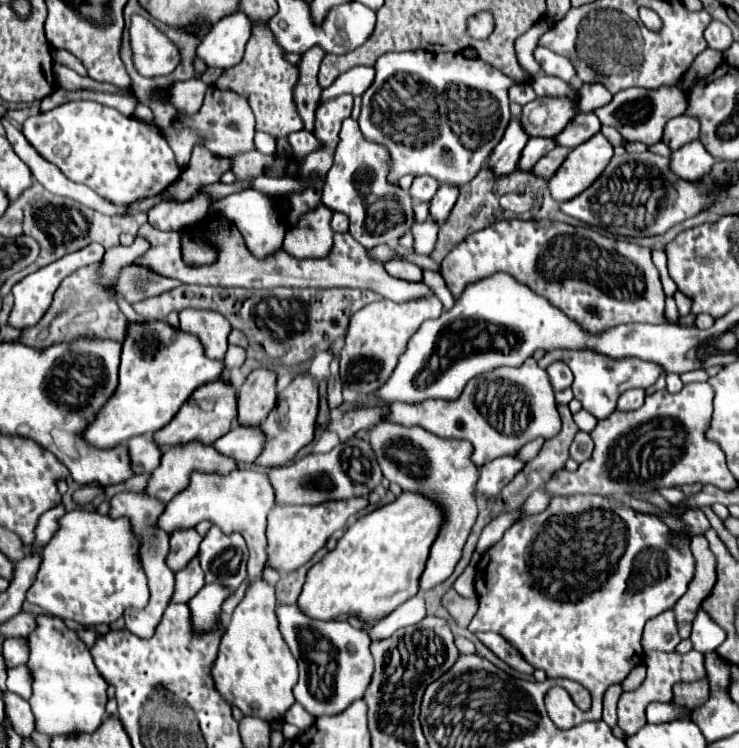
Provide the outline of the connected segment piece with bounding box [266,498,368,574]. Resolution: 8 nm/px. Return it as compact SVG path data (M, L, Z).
M348 498L348 500L330 500L316 506L274 506L268 514L268 566L282 572L292 572L306 564L336 532L342 530L350 516L358 514L368 506L368 498Z

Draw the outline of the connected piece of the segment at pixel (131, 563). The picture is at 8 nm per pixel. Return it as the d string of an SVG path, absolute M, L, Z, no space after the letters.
M84 508L66 512L60 518L60 530L44 546L44 560L26 600L56 618L74 620L84 626L112 624L128 606L144 608L150 598L136 554L138 542L126 518L114 520Z

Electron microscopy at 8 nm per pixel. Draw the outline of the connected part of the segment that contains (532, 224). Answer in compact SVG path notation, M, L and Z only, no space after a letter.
M502 220L492 226L470 234L462 240L442 262L442 276L448 282L454 298L464 292L468 282L476 278L486 278L494 270L504 270L520 282L528 282L544 298L552 300L552 306L560 306L568 318L576 318L586 330L606 330L608 326L626 324L626 322L666 322L664 320L664 290L660 284L660 274L650 258L650 248L626 240L612 240L600 236L598 232L584 226L570 226L564 222L552 220Z

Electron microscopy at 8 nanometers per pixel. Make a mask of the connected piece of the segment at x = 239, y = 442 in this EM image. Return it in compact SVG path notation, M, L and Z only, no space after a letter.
M234 424L234 428L214 442L216 450L236 458L238 462L254 462L266 446L266 434L260 426L242 426Z

